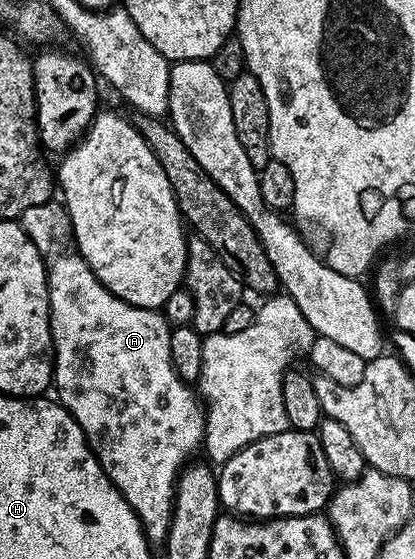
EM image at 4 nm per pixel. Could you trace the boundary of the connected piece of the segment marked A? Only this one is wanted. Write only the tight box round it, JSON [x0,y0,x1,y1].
[47,252,205,542]

